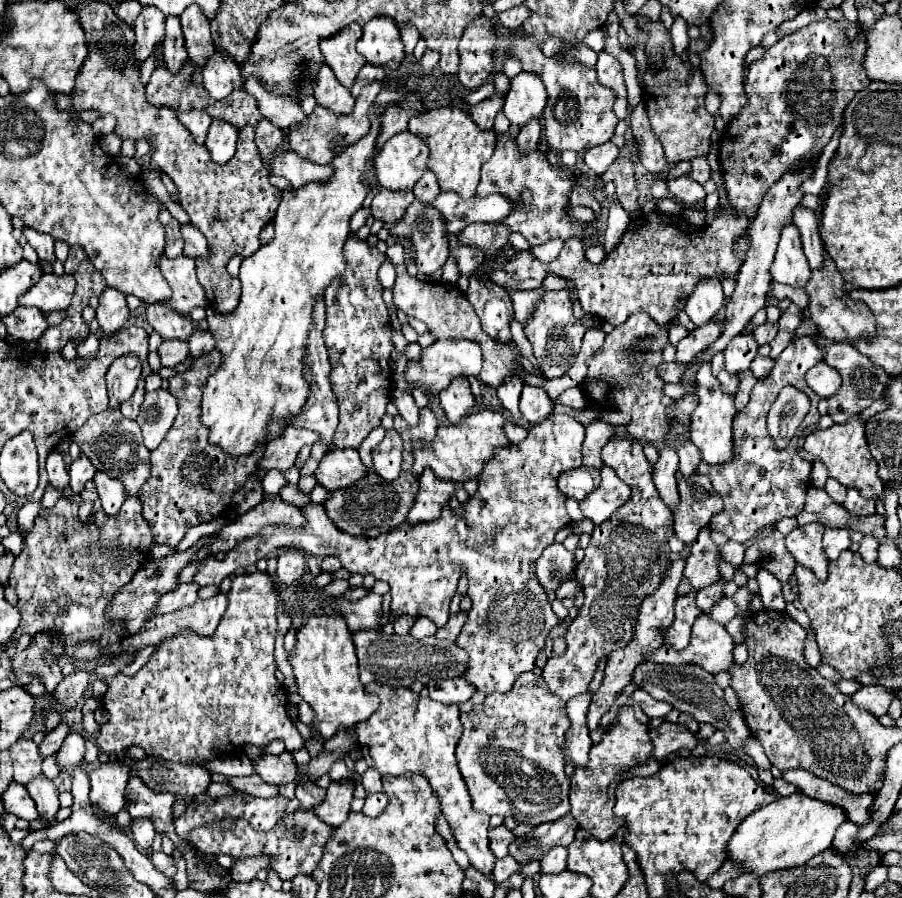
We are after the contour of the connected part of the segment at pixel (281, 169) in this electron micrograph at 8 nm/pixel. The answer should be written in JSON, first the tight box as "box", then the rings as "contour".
{"box":[268,150,332,188],"contour":[[[292,150],[280,152],[280,156],[274,156],[268,164],[272,174],[284,176],[292,188],[300,188],[308,182],[326,182],[332,176],[332,166],[312,164],[310,160],[296,156]]]}

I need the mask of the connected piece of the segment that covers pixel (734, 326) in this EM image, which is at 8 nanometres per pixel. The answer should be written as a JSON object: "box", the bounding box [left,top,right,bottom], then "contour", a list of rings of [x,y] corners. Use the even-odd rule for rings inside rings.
{"box":[682,162,814,382],"contour":[[[814,162],[804,164],[800,172],[786,172],[786,176],[782,176],[782,178],[778,180],[778,184],[772,186],[770,192],[764,196],[764,200],[762,200],[762,204],[760,204],[760,208],[758,208],[758,214],[756,214],[756,218],[752,220],[750,228],[748,228],[750,238],[752,238],[752,246],[750,246],[750,250],[748,250],[746,262],[742,264],[742,268],[740,268],[740,272],[738,272],[738,276],[736,276],[736,290],[734,290],[732,298],[730,298],[728,304],[726,304],[726,328],[724,328],[722,336],[708,348],[708,352],[702,354],[702,356],[698,356],[694,366],[688,366],[688,370],[686,370],[684,376],[682,376],[682,382],[692,382],[692,380],[696,378],[696,372],[698,372],[700,362],[710,362],[710,358],[712,358],[716,352],[724,350],[726,344],[728,344],[734,336],[738,336],[738,334],[744,330],[744,326],[750,322],[750,318],[752,318],[760,308],[766,306],[766,296],[768,296],[768,292],[770,292],[770,282],[772,282],[770,266],[772,266],[772,260],[774,260],[778,236],[780,236],[782,228],[792,222],[792,212],[794,212],[794,208],[798,206],[800,198],[804,196],[804,192],[800,190],[800,184],[802,184],[806,178],[810,178],[812,170],[814,170]]]}

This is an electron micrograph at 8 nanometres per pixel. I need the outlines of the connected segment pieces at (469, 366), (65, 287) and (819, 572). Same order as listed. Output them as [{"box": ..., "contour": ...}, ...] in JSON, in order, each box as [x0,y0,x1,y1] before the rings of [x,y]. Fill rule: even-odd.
[{"box":[406,340,482,392],"contour":[[[436,340],[430,348],[426,348],[422,352],[422,366],[418,366],[418,364],[408,366],[406,378],[410,382],[414,382],[414,386],[418,386],[418,388],[440,392],[440,390],[448,388],[452,378],[456,378],[456,376],[478,376],[480,368],[482,368],[480,344],[476,344],[472,340]]]},{"box":[20,274,76,314],"contour":[[[44,274],[38,284],[34,284],[24,296],[20,296],[22,306],[36,306],[44,308],[42,312],[48,314],[52,310],[64,310],[70,306],[72,294],[74,294],[76,280],[72,274],[56,276],[56,274]]]},{"box":[786,522,828,580],"contour":[[[816,522],[798,526],[786,536],[786,546],[796,558],[796,562],[810,568],[820,580],[828,576],[828,558],[822,550],[824,530],[826,528],[820,522]]]}]

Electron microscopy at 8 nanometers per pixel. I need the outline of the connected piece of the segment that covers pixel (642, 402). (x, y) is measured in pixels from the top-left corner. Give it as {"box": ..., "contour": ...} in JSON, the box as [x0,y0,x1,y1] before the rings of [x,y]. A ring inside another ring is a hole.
{"box":[582,312,698,446],"contour":[[[636,312],[632,314],[624,324],[616,326],[604,340],[600,352],[596,352],[596,356],[588,358],[588,374],[584,376],[582,382],[582,390],[584,394],[594,400],[594,402],[606,402],[606,410],[620,410],[630,414],[632,422],[626,426],[626,432],[634,438],[640,440],[640,444],[656,444],[662,446],[666,442],[674,442],[676,438],[682,438],[688,434],[690,428],[690,414],[694,412],[696,404],[698,404],[698,396],[696,394],[684,394],[678,400],[672,400],[664,394],[664,380],[658,376],[658,364],[654,362],[644,362],[640,372],[638,370],[630,370],[628,364],[620,358],[620,352],[624,348],[628,348],[630,344],[634,344],[634,340],[642,334],[650,334],[654,338],[654,346],[652,352],[662,352],[668,346],[668,328],[672,324],[666,326],[658,326],[652,318],[648,318],[646,312]],[[668,414],[674,414],[674,422],[668,418]]]}

